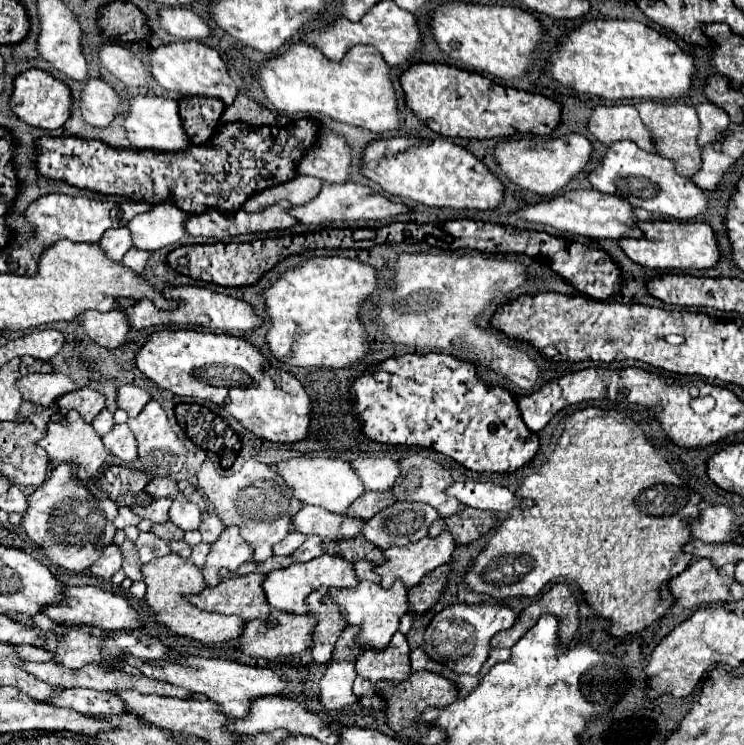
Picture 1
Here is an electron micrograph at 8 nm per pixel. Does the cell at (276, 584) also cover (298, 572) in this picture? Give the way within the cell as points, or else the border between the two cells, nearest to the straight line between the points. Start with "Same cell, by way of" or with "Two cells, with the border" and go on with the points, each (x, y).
Same cell, by way of (290, 583)

